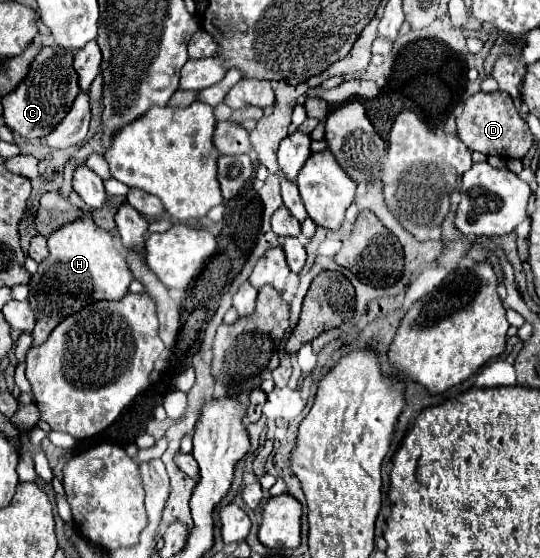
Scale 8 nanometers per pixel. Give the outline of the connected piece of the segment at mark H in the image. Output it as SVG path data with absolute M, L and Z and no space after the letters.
M90 217L54 231L48 237L48 249L50 255L38 265L38 271L28 283L28 303L36 315L36 327L32 331L34 347L40 347L60 321L94 301L120 301L134 279L124 255L114 247L110 233L100 229Z

